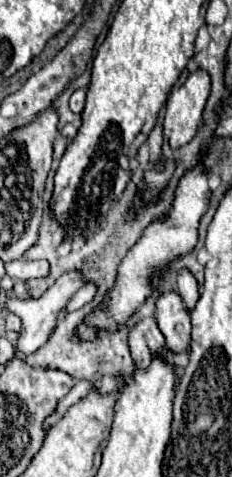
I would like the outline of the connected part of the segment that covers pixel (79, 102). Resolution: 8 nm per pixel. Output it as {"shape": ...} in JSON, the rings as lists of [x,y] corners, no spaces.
{"shape":[[[77,89],[71,99],[69,99],[69,107],[73,113],[81,113],[85,107],[85,89]]]}

